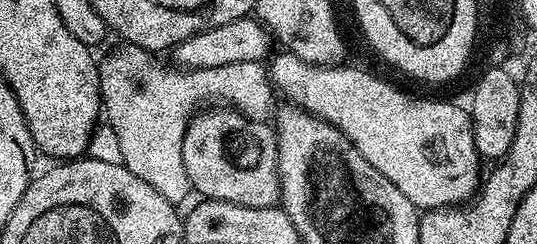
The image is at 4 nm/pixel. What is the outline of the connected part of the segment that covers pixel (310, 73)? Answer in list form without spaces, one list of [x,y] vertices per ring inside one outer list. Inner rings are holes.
[[[280,53],[270,63],[270,78],[275,90],[285,95],[289,104],[311,111],[319,119],[337,127],[350,142],[418,209],[434,207],[455,207],[464,205],[477,194],[482,183],[482,160],[474,145],[472,116],[456,103],[443,103],[440,99],[415,99],[396,87],[391,87],[384,79],[371,75],[368,71],[359,71],[356,67],[333,65],[319,67],[302,61],[287,53]]]

